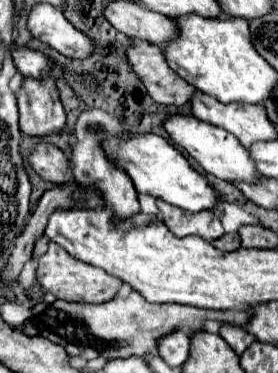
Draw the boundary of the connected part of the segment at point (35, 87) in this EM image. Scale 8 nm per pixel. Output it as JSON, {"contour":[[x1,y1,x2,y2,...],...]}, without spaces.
{"contour":[[44,75,42,81,24,79,20,101,20,129,28,137,48,137,60,135,66,127,66,113,58,99,58,89,50,75]]}

